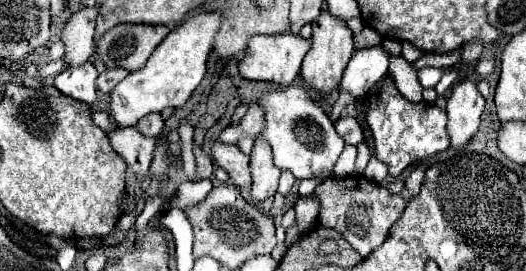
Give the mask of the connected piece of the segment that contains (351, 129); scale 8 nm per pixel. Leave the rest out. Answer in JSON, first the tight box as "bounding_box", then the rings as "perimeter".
{"bounding_box":[335,116,363,146],"perimeter":[[[347,116],[347,118],[339,118],[339,120],[335,122],[335,128],[337,128],[337,132],[341,134],[341,138],[343,138],[347,144],[357,146],[357,144],[363,140],[363,130],[361,130],[357,118],[349,118],[349,116]]]}

